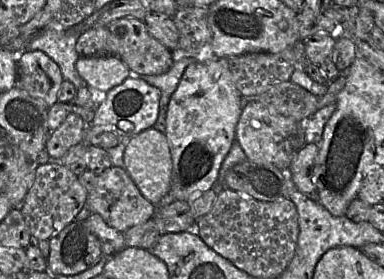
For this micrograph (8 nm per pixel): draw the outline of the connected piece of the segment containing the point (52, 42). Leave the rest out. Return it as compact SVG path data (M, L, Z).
M54 19L28 44L27 51L42 51L60 68L64 80L75 85L76 89L87 86L76 70L80 55L76 51L79 28L64 28Z

